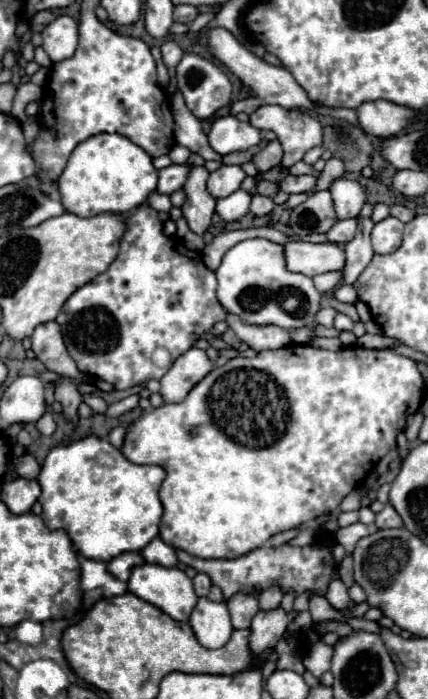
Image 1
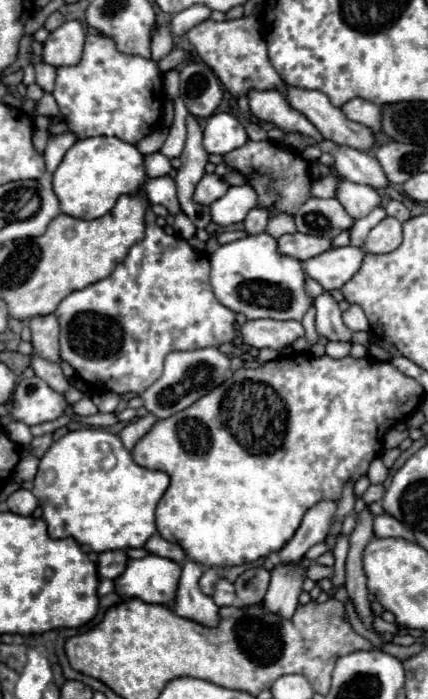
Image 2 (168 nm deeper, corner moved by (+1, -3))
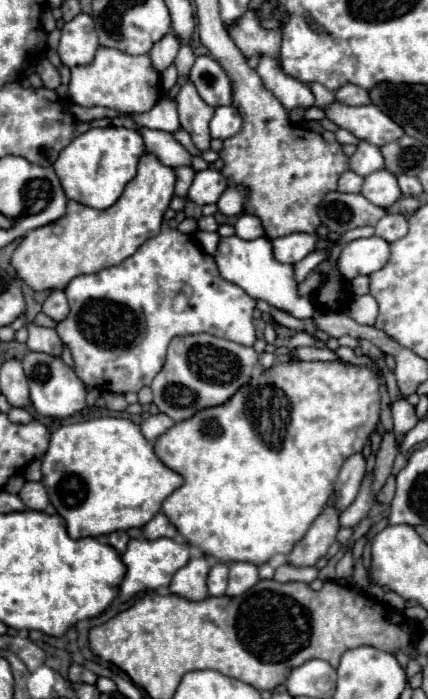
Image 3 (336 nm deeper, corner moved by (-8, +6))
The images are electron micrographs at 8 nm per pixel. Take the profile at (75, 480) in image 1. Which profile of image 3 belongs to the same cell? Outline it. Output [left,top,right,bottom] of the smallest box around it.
[42,417,182,539]

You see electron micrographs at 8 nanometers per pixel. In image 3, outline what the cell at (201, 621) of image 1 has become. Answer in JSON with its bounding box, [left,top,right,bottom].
[170,557,210,601]

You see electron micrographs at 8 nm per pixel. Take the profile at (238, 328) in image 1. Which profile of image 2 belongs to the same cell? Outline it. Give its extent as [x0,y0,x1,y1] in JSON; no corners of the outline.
[241,320,305,350]

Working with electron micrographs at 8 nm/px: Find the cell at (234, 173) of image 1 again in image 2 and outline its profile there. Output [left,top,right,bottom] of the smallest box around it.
[193,174,229,206]

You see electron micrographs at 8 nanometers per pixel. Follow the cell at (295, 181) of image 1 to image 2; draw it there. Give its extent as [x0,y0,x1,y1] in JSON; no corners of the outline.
[311,174,339,198]

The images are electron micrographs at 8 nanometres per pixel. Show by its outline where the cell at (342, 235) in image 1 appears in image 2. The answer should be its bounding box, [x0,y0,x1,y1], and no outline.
[277,234,331,262]

